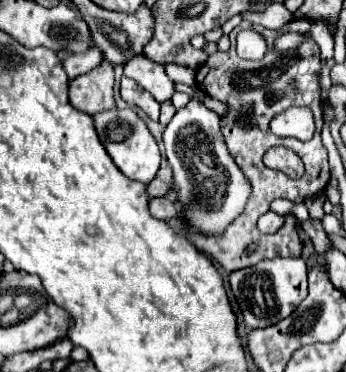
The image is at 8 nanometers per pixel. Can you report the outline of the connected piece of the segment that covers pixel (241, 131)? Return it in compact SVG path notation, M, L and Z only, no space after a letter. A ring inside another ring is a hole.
M298 20L298 22L288 24L282 30L268 30L264 26L242 22L240 26L236 26L230 32L230 42L232 42L232 48L228 52L216 52L216 54L208 56L206 64L202 68L198 68L196 86L200 90L204 90L208 96L228 104L228 110L220 122L220 130L222 130L222 136L226 140L230 156L236 160L236 164L244 172L246 180L252 184L252 194L246 202L244 212L236 220L232 220L220 236L204 236L204 234L200 234L200 230L194 232L194 228L190 230L190 226L186 228L184 224L180 224L180 230L200 252L206 252L212 258L216 258L226 272L236 272L236 270L254 266L260 260L270 260L276 256L290 256L290 258L300 256L302 246L300 246L300 238L298 238L298 230L296 230L298 228L296 218L292 214L284 216L284 226L276 234L260 234L260 230L256 228L256 220L258 220L258 216L262 216L264 212L270 210L270 204L274 198L286 198L290 202L304 202L306 198L320 194L330 182L330 170L328 170L328 154L326 154L326 148L320 140L322 106L320 106L320 86L318 86L318 76L316 76L316 72L320 70L320 48L310 38L310 24ZM244 28L260 32L270 46L268 54L260 62L242 60L236 56L236 34ZM286 32L304 34L304 42L298 48L294 48L292 52L290 50L276 52L274 42L276 42L276 38L280 38ZM290 106L308 106L314 112L316 132L314 132L314 138L310 142L272 138L272 132L270 132L272 116L290 108ZM272 146L286 146L302 158L306 172L300 180L292 180L286 174L264 166L262 156ZM254 242L258 244L258 252L252 256L246 256L244 248L248 244L254 244Z

